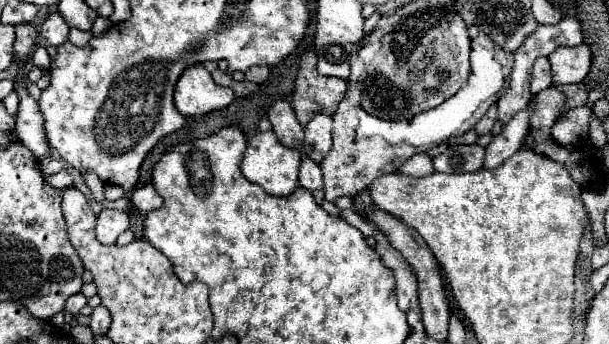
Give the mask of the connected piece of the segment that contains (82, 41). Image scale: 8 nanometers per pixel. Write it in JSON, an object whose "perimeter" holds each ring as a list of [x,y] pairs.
{"perimeter":[[[71,29],[71,33],[69,33],[69,41],[71,41],[73,45],[79,45],[79,47],[87,45],[91,37],[93,37],[93,33],[91,33],[91,31],[79,31],[79,29]]]}

